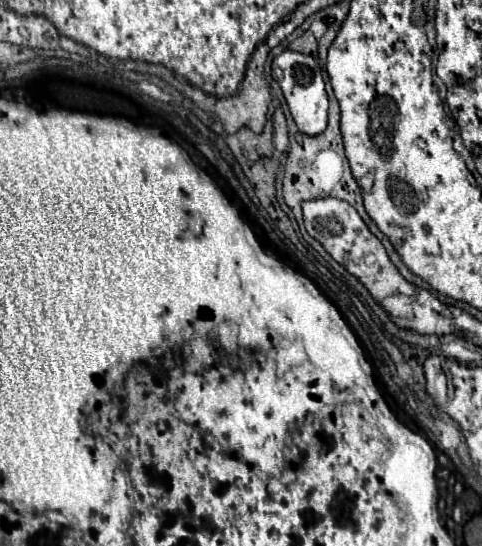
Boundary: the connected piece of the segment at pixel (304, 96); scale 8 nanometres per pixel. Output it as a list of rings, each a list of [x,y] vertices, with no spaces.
[[[283,51],[281,55],[273,59],[273,67],[281,69],[281,77],[277,83],[283,91],[283,97],[287,101],[287,107],[299,131],[305,135],[323,133],[323,129],[327,127],[327,105],[329,103],[327,103],[327,91],[325,91],[319,63],[313,57],[297,53],[297,51]]]

